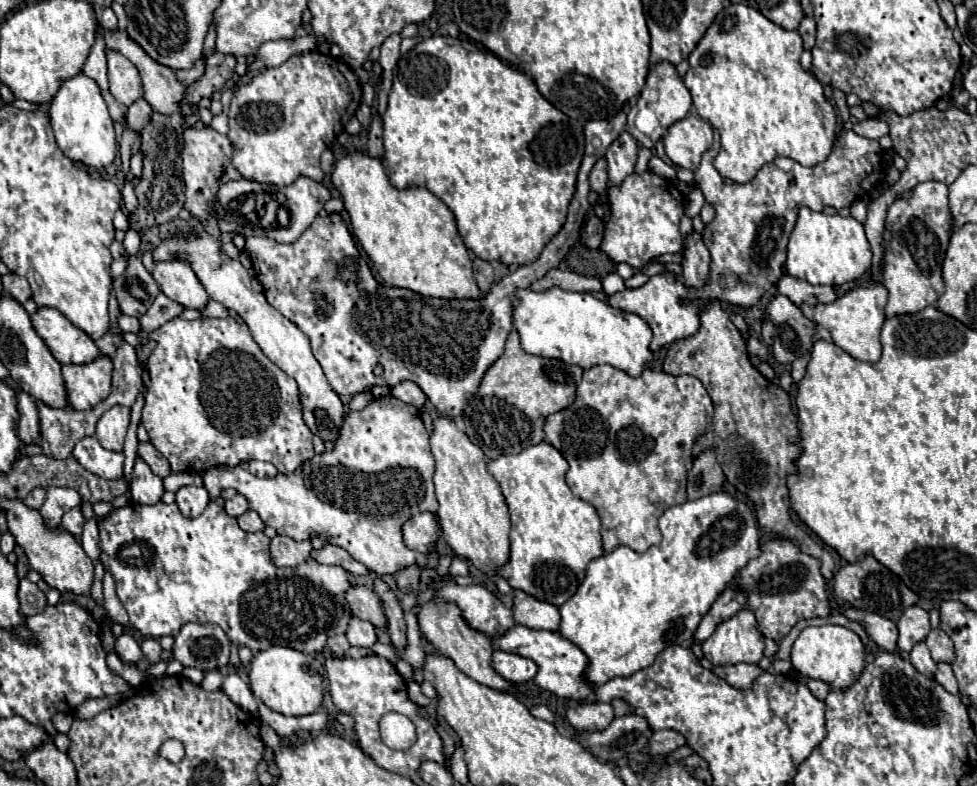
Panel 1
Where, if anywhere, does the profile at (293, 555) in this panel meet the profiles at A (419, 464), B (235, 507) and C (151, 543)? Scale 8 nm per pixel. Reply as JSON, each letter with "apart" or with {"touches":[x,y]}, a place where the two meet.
{"A":{"touches":[293,538]},"B":"apart","C":{"touches":[283,566]}}

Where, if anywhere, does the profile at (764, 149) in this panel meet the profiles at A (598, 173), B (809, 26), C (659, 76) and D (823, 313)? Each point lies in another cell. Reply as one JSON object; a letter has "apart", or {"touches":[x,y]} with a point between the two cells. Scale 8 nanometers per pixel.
{"A":"apart","B":{"touches":[802,39]},"C":{"touches":[689,93]},"D":"apart"}

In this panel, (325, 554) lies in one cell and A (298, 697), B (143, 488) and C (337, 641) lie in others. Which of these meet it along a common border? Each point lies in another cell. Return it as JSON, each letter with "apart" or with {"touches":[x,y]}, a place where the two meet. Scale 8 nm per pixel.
{"A":"apart","B":"apart","C":"apart"}

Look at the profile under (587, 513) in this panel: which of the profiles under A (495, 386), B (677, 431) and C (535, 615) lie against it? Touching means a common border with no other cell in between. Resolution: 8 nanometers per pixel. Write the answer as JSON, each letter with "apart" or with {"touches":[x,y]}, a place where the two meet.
{"A":{"touches":[516,452]},"B":{"touches":[578,496]},"C":{"touches":[537,598]}}

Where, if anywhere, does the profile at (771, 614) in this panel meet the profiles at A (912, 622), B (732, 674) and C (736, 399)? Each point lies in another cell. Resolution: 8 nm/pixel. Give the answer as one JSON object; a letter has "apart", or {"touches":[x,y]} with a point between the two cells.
{"A":"apart","B":"apart","C":{"touches":[822,574]}}

